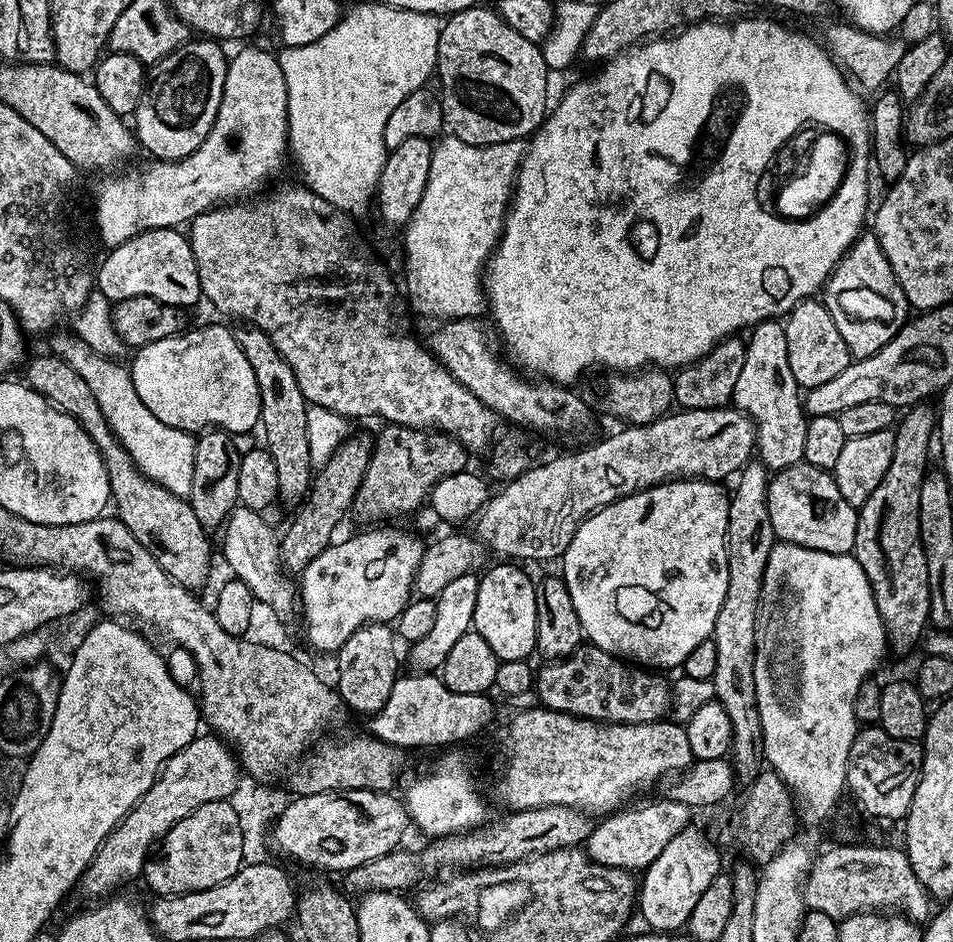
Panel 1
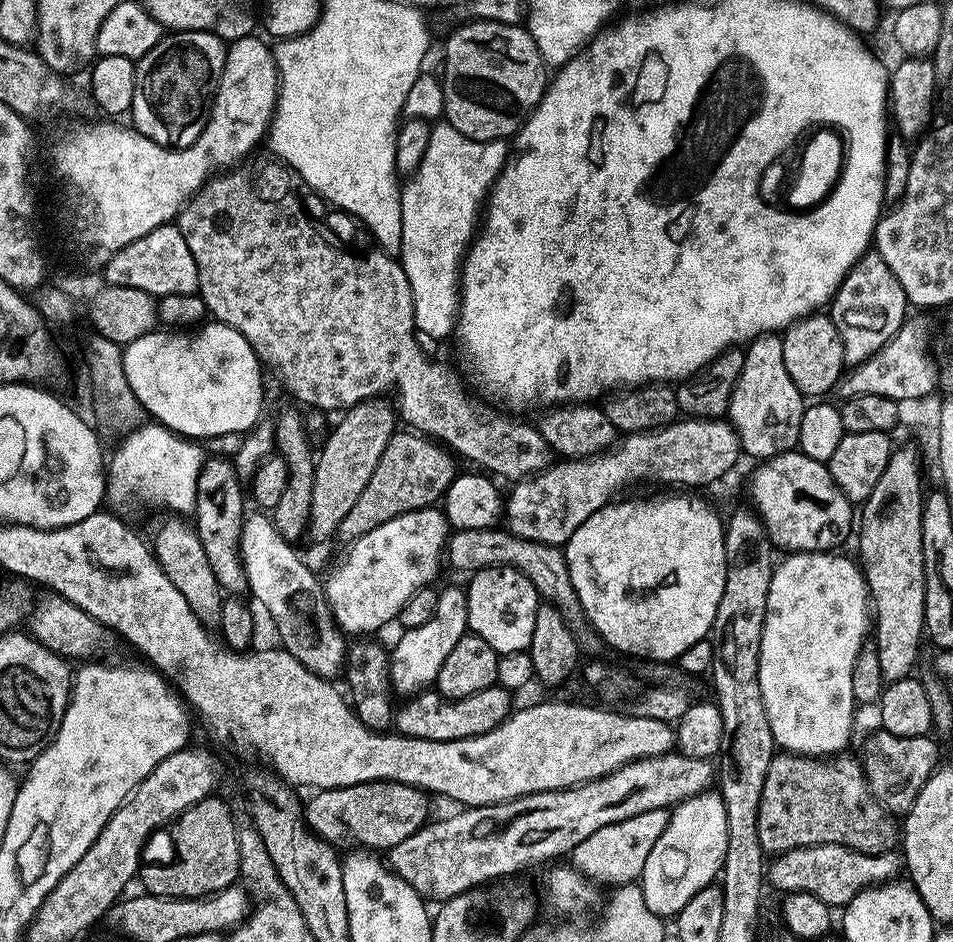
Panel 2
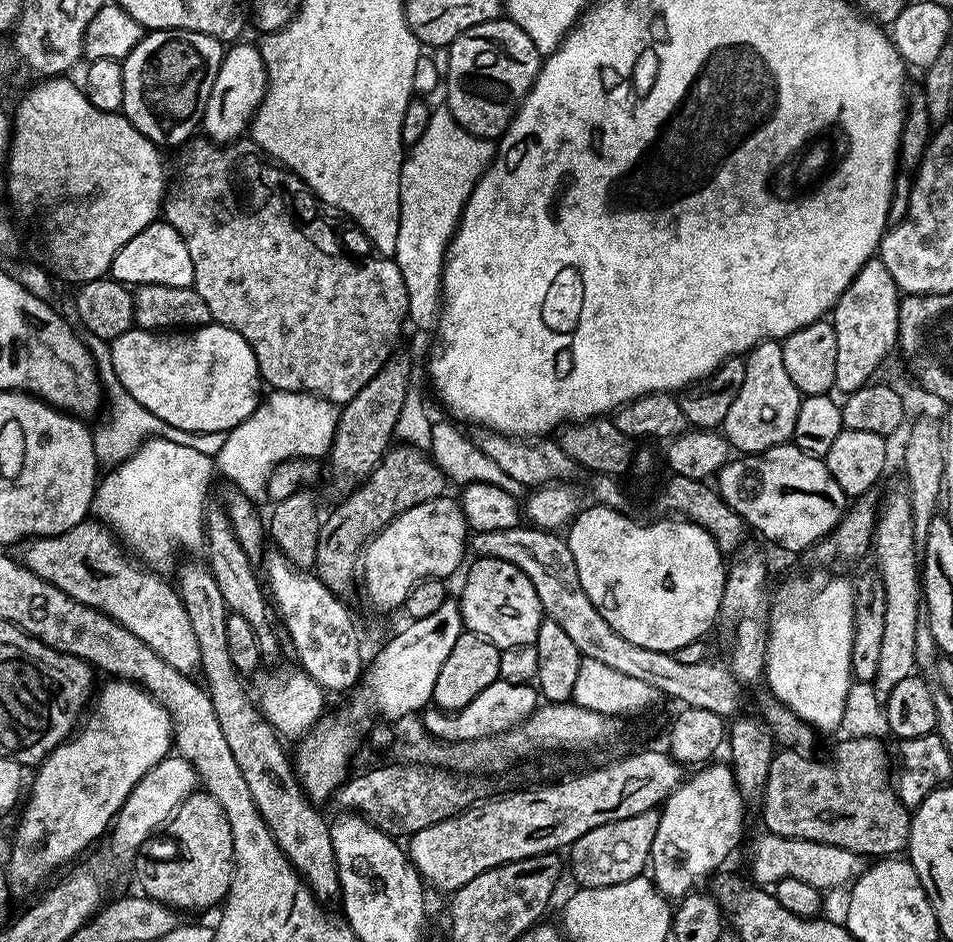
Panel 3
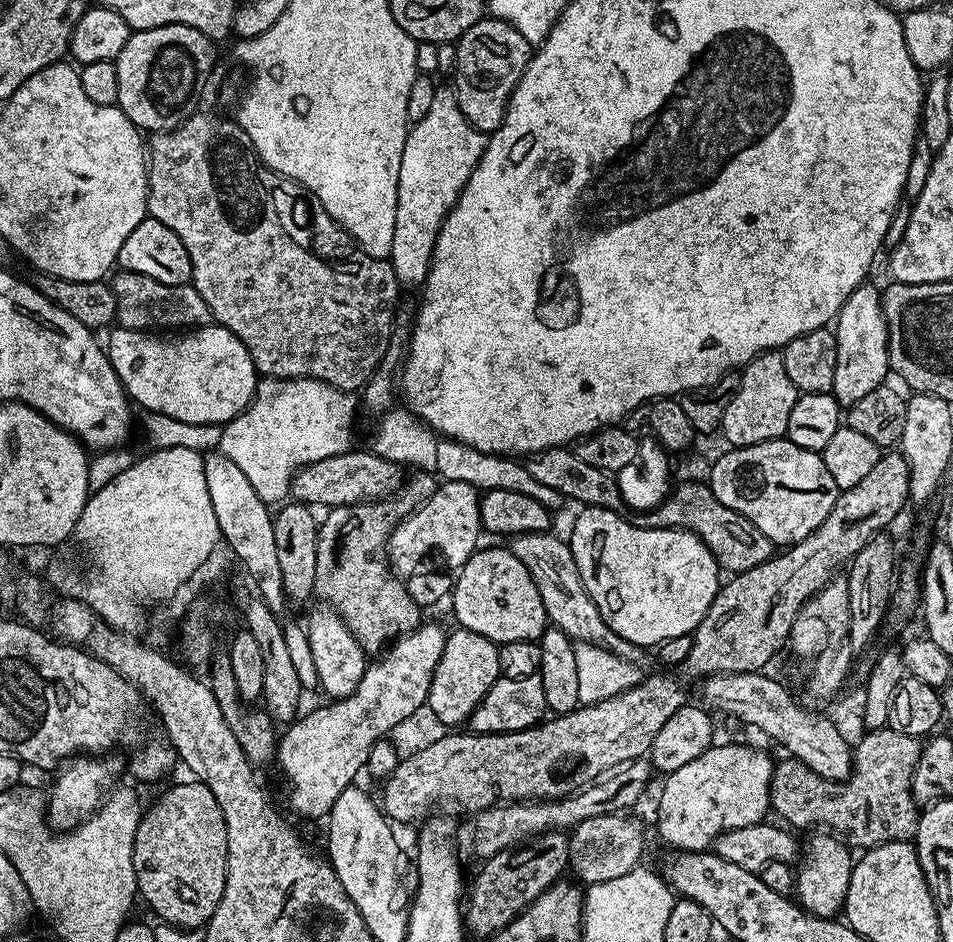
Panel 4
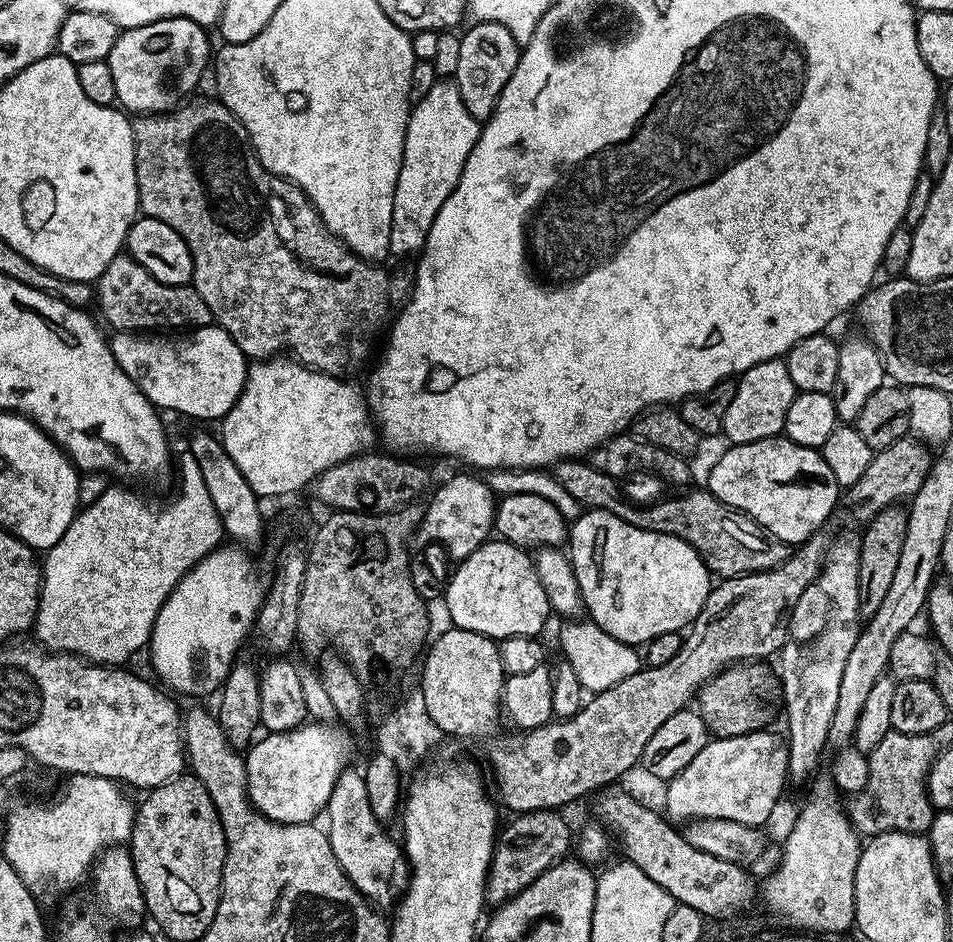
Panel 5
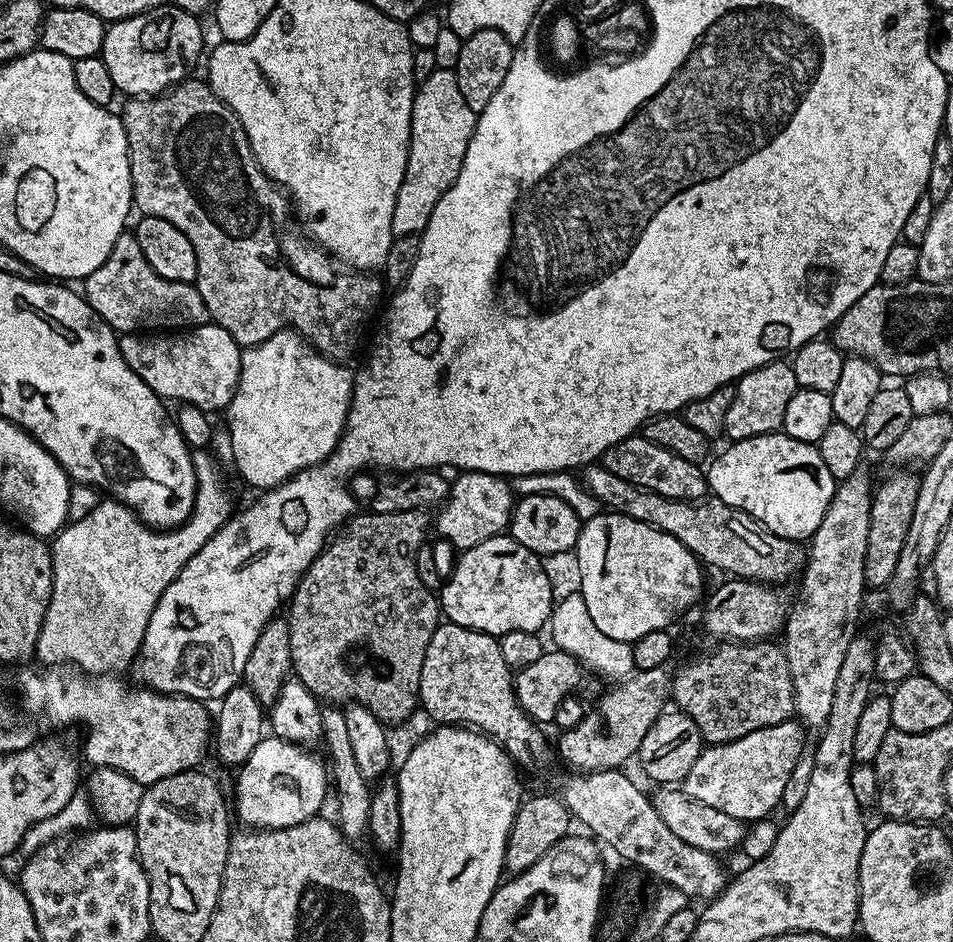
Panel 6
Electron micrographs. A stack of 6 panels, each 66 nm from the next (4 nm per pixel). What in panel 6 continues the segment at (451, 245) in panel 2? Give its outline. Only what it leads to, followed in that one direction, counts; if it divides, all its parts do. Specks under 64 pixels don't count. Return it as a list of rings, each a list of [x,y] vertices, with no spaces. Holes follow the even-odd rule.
[[[438,66],[434,74],[430,74],[430,78],[419,81],[412,97],[412,129],[406,158],[406,174],[402,178],[402,186],[398,186],[398,198],[394,202],[393,237],[423,233],[434,206],[438,206],[442,194],[446,194],[446,190],[454,186],[462,170],[466,146],[470,146],[470,138],[476,129],[476,117],[477,113],[472,112],[470,106],[466,106],[466,98],[462,98],[462,90],[458,90],[458,78],[451,67]]]

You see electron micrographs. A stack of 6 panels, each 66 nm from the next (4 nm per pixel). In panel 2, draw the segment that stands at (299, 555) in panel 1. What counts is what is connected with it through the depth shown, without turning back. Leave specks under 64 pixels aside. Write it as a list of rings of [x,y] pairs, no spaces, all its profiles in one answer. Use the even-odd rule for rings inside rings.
[[[373,398],[357,403],[352,408],[344,410],[337,419],[336,426],[327,436],[322,450],[318,452],[314,474],[313,497],[311,498],[311,518],[308,520],[307,537],[316,542],[324,542],[331,535],[334,536],[339,531],[342,518],[350,512],[352,506],[357,502],[358,497],[370,482],[370,477],[374,474],[374,469],[378,466],[378,460],[382,458],[382,453],[389,445],[392,435],[395,435],[398,424],[398,416],[393,405],[384,398]]]

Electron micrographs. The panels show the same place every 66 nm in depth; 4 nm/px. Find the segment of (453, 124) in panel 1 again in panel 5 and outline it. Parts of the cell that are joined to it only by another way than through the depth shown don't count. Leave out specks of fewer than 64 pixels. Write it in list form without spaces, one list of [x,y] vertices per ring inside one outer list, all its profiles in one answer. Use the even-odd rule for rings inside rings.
[[[479,22],[473,23],[471,26],[473,28],[461,38],[460,49],[456,52],[456,73],[454,73],[454,79],[458,90],[462,94],[462,102],[466,102],[466,110],[470,110],[470,114],[475,120],[483,122],[492,115],[494,106],[498,102],[506,82],[510,82],[510,74],[514,74],[514,70],[518,66],[522,48],[514,40],[514,36],[510,34],[510,31],[506,30],[505,26]]]

